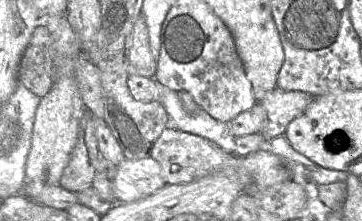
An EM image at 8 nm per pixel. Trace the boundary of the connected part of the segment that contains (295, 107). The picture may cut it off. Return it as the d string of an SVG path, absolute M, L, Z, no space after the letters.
M275 87L258 101L267 113L267 124L260 133L267 140L284 135L288 124L306 109L314 97L306 92Z

